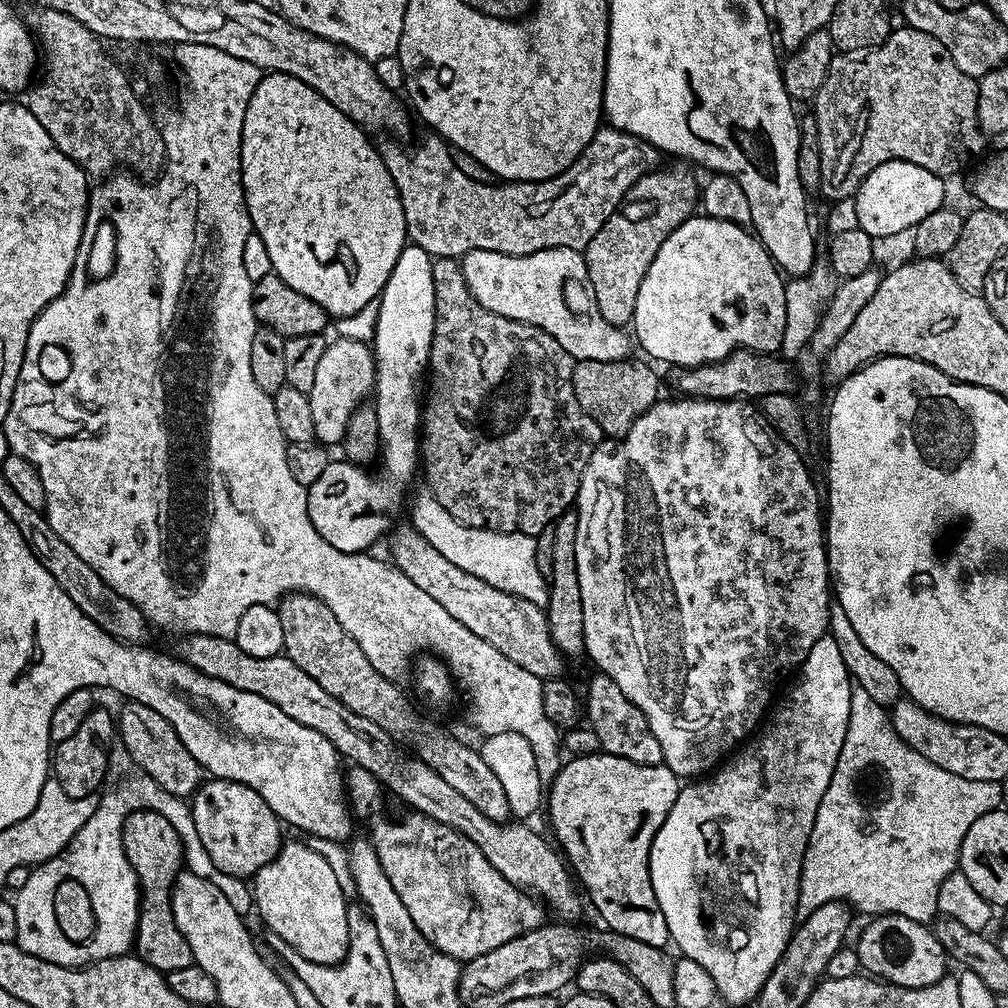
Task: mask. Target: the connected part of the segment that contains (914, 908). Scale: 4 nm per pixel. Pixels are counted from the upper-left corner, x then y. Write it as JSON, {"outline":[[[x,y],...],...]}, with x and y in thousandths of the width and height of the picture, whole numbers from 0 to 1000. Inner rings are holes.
{"outline":[[[874,709],[873,720],[861,724],[861,736],[851,736],[851,744],[843,744],[845,728],[839,730],[843,732],[835,736],[835,748],[831,748],[823,780],[819,780],[819,788],[815,788],[808,823],[804,823],[798,844],[790,908],[797,911],[812,903],[812,899],[836,893],[850,906],[858,905],[861,911],[898,909],[913,917],[928,914],[933,903],[931,883],[938,870],[949,864],[954,831],[958,831],[958,823],[962,823],[974,808],[982,808],[995,799],[992,798],[996,794],[994,778],[950,772],[950,768],[942,768],[942,764],[935,764],[935,760],[925,761],[893,738]]]}

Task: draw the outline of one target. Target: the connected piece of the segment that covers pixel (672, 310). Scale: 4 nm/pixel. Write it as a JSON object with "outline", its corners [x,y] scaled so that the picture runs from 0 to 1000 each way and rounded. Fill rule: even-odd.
{"outline":[[[688,212],[657,240],[653,252],[649,252],[649,260],[645,260],[645,268],[641,268],[641,276],[637,276],[637,284],[633,284],[633,300],[625,322],[630,340],[632,337],[636,347],[648,353],[643,354],[648,358],[656,357],[659,363],[673,365],[707,361],[731,346],[769,350],[780,327],[779,281],[766,253],[739,223]]]}

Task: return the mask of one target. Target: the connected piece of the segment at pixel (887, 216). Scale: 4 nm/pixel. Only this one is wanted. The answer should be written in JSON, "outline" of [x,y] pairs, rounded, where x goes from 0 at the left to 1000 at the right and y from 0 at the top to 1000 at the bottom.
{"outline":[[[884,159],[867,169],[853,183],[849,189],[847,213],[851,225],[859,228],[866,236],[873,234],[889,234],[892,230],[904,231],[909,222],[917,216],[923,216],[927,208],[938,205],[938,176],[927,173],[923,169],[915,169],[915,165],[907,165],[907,161]]]}

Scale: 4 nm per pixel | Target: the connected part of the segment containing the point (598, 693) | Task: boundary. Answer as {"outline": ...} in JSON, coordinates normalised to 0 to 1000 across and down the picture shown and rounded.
{"outline":[[[591,669],[583,679],[581,718],[593,730],[598,745],[634,758],[659,757],[659,745],[657,740],[653,740],[653,732],[649,732],[643,713],[629,696],[625,696],[625,692],[621,692],[621,688],[617,688],[617,685],[613,685],[613,677],[601,670]]]}

